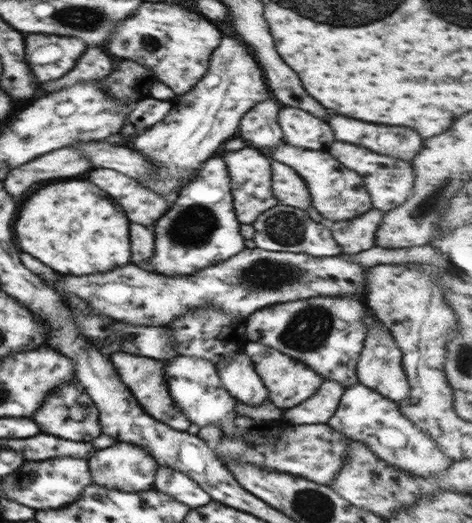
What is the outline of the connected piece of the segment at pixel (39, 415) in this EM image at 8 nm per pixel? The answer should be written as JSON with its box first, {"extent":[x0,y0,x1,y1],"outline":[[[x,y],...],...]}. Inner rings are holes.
{"extent":[32,380,103,442],"outline":[[[78,380],[65,382],[48,394],[46,402],[32,418],[42,432],[76,442],[91,442],[103,433],[99,424],[99,410]],[[80,403],[88,405],[91,411],[82,422],[74,422],[70,420],[68,410]]]}

